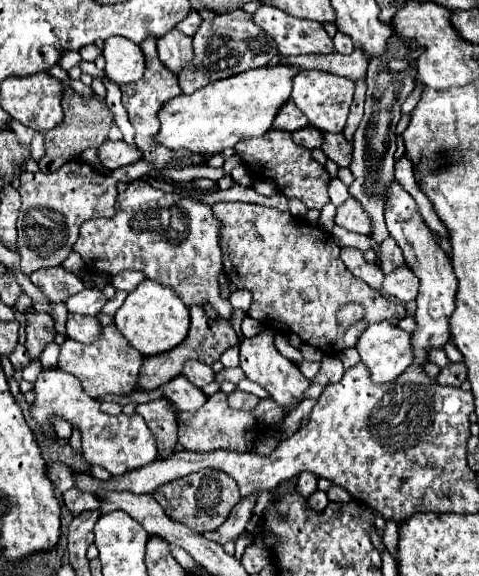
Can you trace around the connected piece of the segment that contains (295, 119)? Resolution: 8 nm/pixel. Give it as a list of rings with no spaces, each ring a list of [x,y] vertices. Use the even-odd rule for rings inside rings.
[[[293,101],[283,103],[283,107],[279,109],[279,115],[275,115],[275,129],[283,129],[283,131],[297,131],[301,127],[307,127],[309,121],[307,117],[295,107]]]

